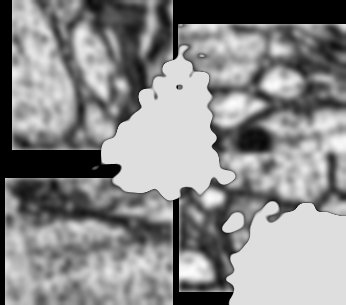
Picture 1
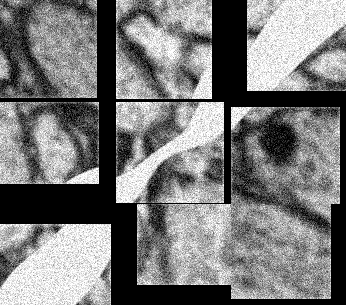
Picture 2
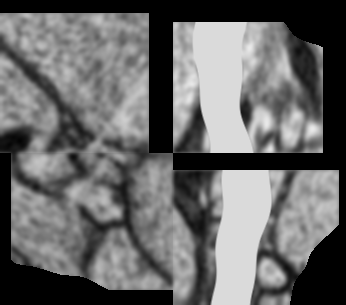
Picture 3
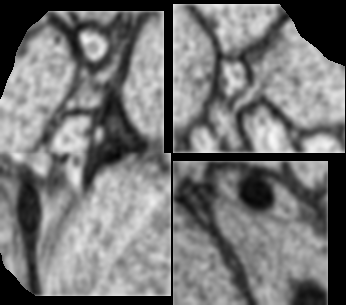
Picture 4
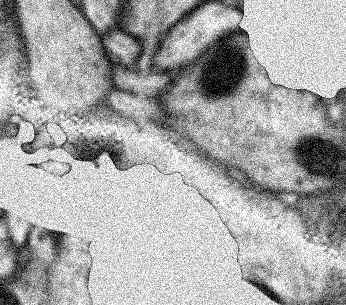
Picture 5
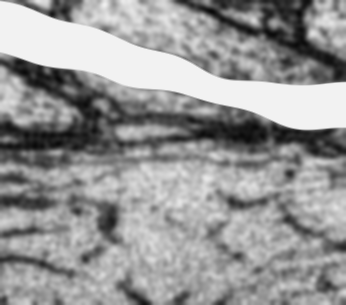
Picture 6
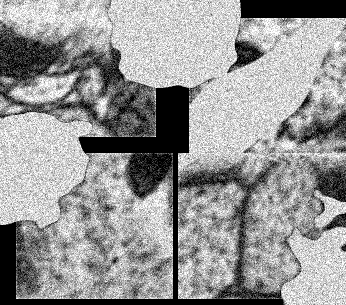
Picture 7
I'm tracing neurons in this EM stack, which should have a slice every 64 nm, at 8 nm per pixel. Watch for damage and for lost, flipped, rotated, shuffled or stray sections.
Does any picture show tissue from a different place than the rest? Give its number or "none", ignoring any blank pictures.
6

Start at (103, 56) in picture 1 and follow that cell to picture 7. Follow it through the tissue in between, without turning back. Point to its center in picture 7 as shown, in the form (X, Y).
(39, 89)

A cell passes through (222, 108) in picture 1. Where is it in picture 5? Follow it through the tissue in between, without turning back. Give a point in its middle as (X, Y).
(193, 33)

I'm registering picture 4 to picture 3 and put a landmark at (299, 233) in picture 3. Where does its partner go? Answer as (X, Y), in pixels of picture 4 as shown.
(44, 78)

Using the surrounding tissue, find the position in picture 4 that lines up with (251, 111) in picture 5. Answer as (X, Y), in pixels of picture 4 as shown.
(270, 226)

